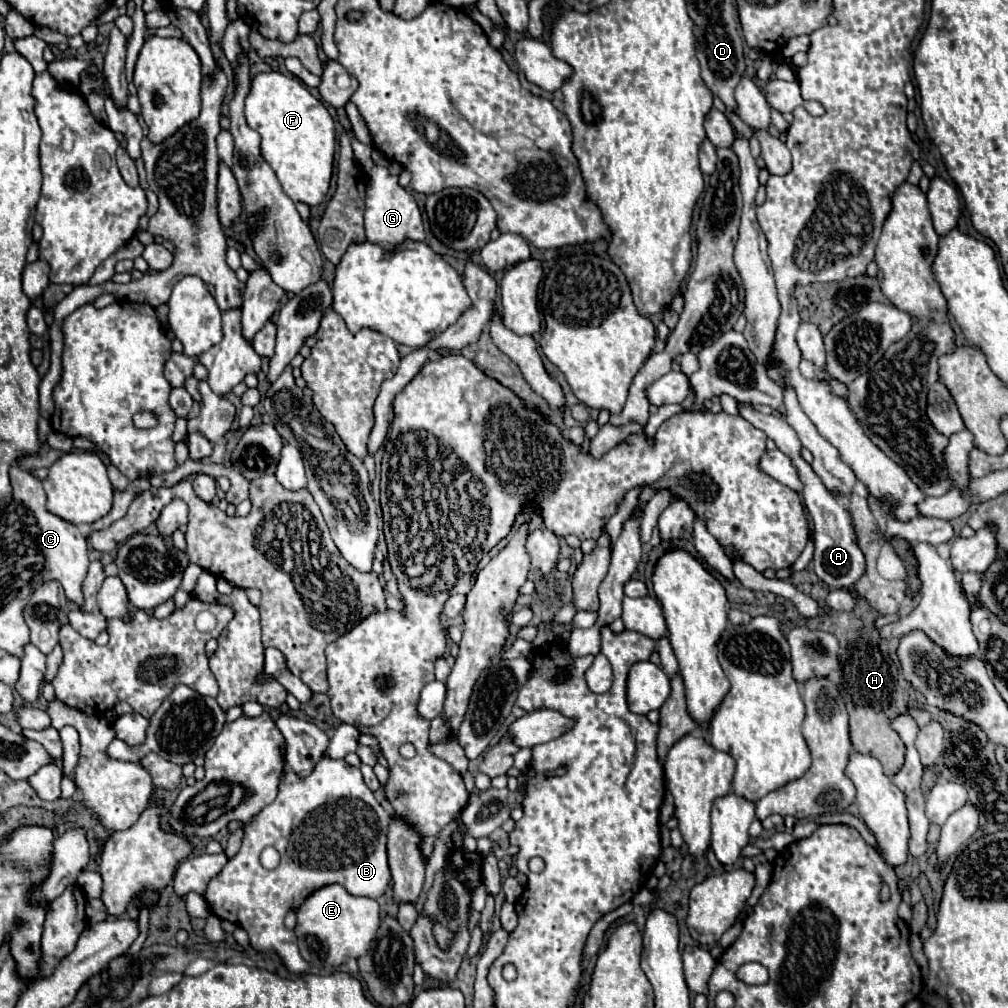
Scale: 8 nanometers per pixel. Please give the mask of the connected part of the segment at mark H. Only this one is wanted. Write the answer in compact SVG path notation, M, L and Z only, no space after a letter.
M859 637L857 641L847 645L843 665L843 701L847 705L849 713L849 735L853 749L875 757L881 765L887 777L893 777L901 767L905 759L905 745L901 743L899 735L889 727L889 719L897 717L903 709L903 689L899 687L899 667L891 661L887 653L881 651L881 647L875 641L869 641L865 637Z

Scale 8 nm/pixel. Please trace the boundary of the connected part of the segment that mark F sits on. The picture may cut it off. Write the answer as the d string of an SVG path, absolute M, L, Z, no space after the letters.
M279 71L257 73L251 79L251 89L245 97L245 119L247 125L261 135L261 155L275 171L285 195L289 195L295 203L303 201L307 205L319 205L329 189L335 153L335 125L323 103L313 97L307 87L295 77L283 75Z

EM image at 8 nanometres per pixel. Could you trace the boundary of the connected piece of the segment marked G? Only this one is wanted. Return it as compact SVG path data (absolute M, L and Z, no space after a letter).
M377 167L369 171L367 181L367 199L365 199L365 231L367 239L373 243L381 243L385 249L393 249L403 239L423 241L425 229L423 229L423 217L415 203L415 197L399 185L397 175L391 175L387 167Z

